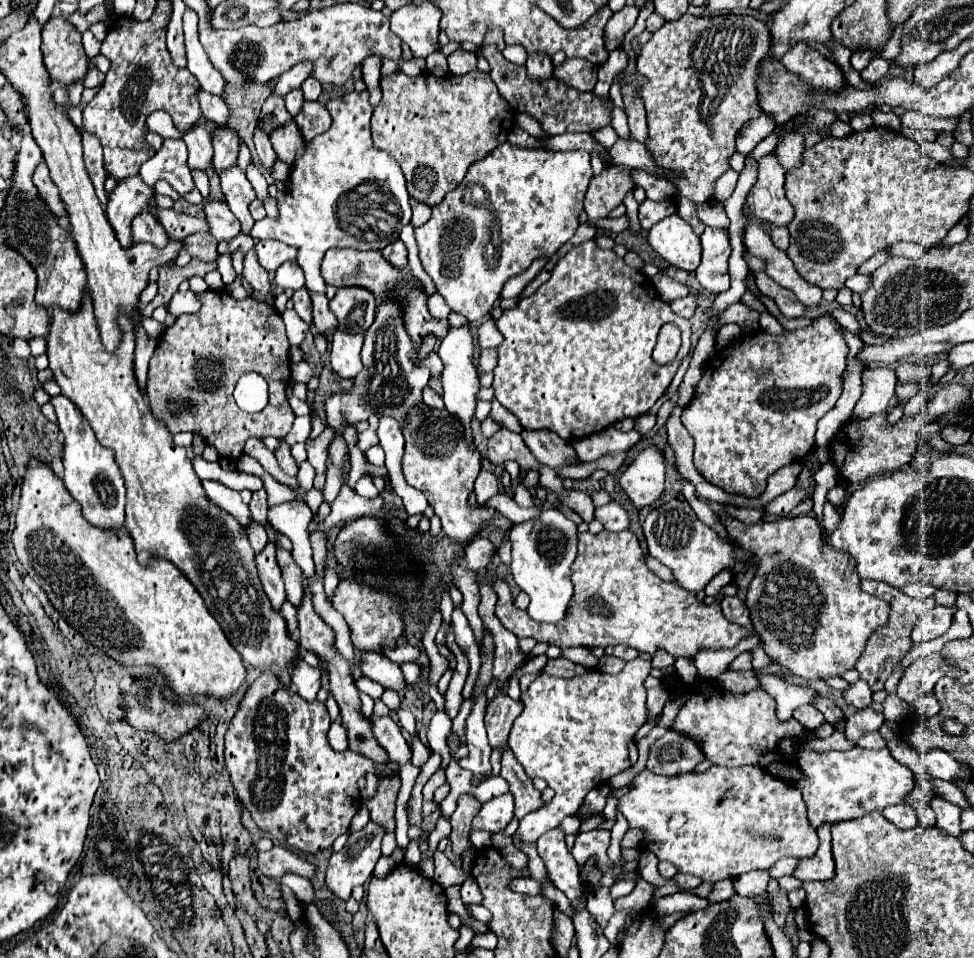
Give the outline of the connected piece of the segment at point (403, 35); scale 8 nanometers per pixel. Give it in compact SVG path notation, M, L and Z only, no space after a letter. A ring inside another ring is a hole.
M422 3L420 7L406 5L392 13L390 29L396 37L402 39L402 43L412 49L414 57L426 59L430 53L440 51L440 19L442 13L434 3Z

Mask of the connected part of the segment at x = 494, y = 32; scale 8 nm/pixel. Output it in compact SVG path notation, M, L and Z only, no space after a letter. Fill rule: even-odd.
M490 29L484 33L484 45L496 45L500 51L506 47L504 45L504 37L502 37L502 31L500 29Z

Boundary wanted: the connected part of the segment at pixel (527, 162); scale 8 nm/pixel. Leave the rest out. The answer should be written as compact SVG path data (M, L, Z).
M502 143L486 159L472 163L462 183L432 209L430 221L416 229L422 267L432 277L450 309L464 315L470 323L480 321L492 311L492 305L510 277L524 273L534 259L554 255L580 225L578 215L590 179L590 155L584 149L546 151Z

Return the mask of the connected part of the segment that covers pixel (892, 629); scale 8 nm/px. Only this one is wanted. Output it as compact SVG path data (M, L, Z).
M862 579L860 581L860 587L862 591L866 593L872 593L884 601L890 603L890 617L888 617L888 625L886 627L878 627L866 641L866 647L860 655L860 659L856 661L856 671L860 675L862 681L866 681L872 689L872 693L876 691L882 691L884 689L884 683L888 679L888 675L892 673L894 665L898 661L904 659L904 655L910 651L912 647L912 641L908 639L908 635L912 633L912 627L916 623L916 619L920 619L920 615L924 615L924 601L918 601L918 599L910 599L906 597L904 593L900 593L896 587L888 587L886 583L876 583L876 581L868 581L868 579Z

